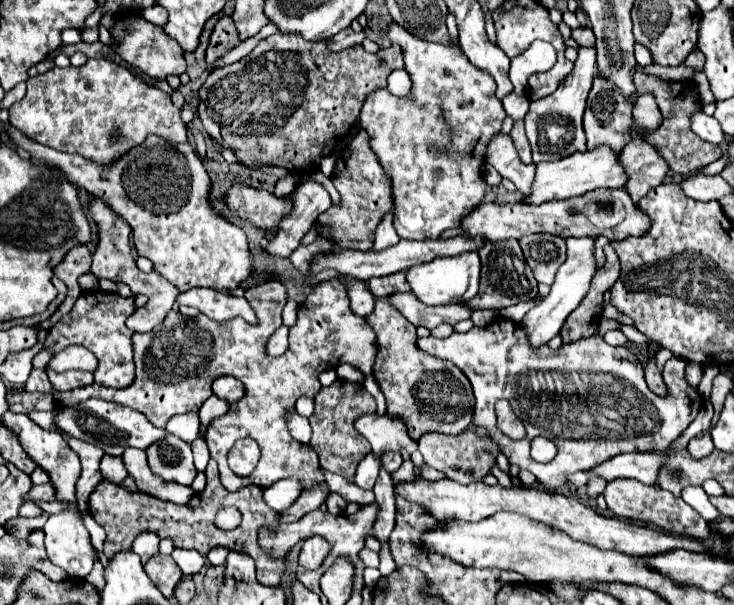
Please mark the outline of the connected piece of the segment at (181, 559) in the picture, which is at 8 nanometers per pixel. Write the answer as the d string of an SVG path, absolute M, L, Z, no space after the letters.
M176 548L172 552L172 558L174 558L174 562L180 566L180 570L184 574L196 574L196 572L200 572L206 566L206 560L208 560L198 550L180 550L180 548Z

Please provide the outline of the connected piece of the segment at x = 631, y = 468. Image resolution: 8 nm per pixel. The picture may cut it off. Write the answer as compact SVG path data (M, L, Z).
M632 452L632 454L620 454L612 460L606 460L604 464L596 466L592 472L610 480L616 478L634 478L642 484L656 486L658 474L662 466L666 464L668 456L658 452Z

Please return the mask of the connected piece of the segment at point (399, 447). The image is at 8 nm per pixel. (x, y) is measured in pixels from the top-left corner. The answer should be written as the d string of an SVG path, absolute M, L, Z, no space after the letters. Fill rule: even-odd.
M370 412L354 420L354 428L370 442L372 452L380 458L384 452L416 452L417 442L410 438L408 426L400 416Z

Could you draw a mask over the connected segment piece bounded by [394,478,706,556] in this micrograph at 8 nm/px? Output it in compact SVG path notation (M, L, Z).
M448 478L444 480L414 480L414 482L398 482L394 486L396 496L404 498L410 504L418 504L422 506L432 518L436 520L466 520L466 522L478 522L484 520L496 512L516 512L522 516L528 516L536 522L542 522L550 528L562 530L566 532L570 538L592 544L596 548L602 550L618 550L624 554L634 554L634 556L652 556L652 554L660 554L666 550L674 550L674 548L684 548L684 550L692 550L692 552L704 552L706 546L702 542L690 540L690 538L678 538L678 536L668 536L656 528L650 526L640 526L640 524L632 524L628 520L620 520L620 518L608 518L598 514L596 510L592 510L590 506L580 504L578 500L564 496L564 494L556 494L556 492L542 492L536 488L504 488L500 484L496 486L488 486L484 482L478 484L458 484L452 482Z

